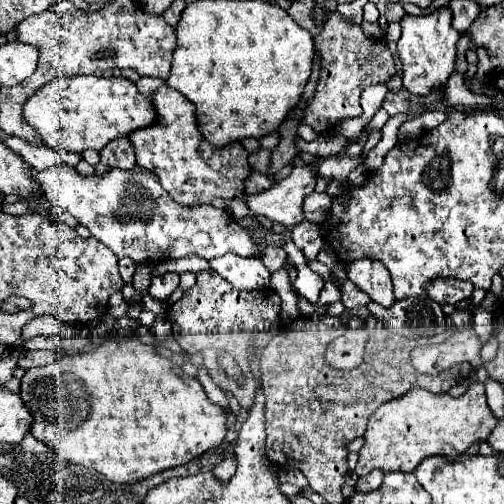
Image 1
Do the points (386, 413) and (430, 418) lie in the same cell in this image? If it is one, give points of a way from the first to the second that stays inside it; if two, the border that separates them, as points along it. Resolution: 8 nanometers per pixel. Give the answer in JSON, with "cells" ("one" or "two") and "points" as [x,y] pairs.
{"cells":"one","points":[[408,415]]}

